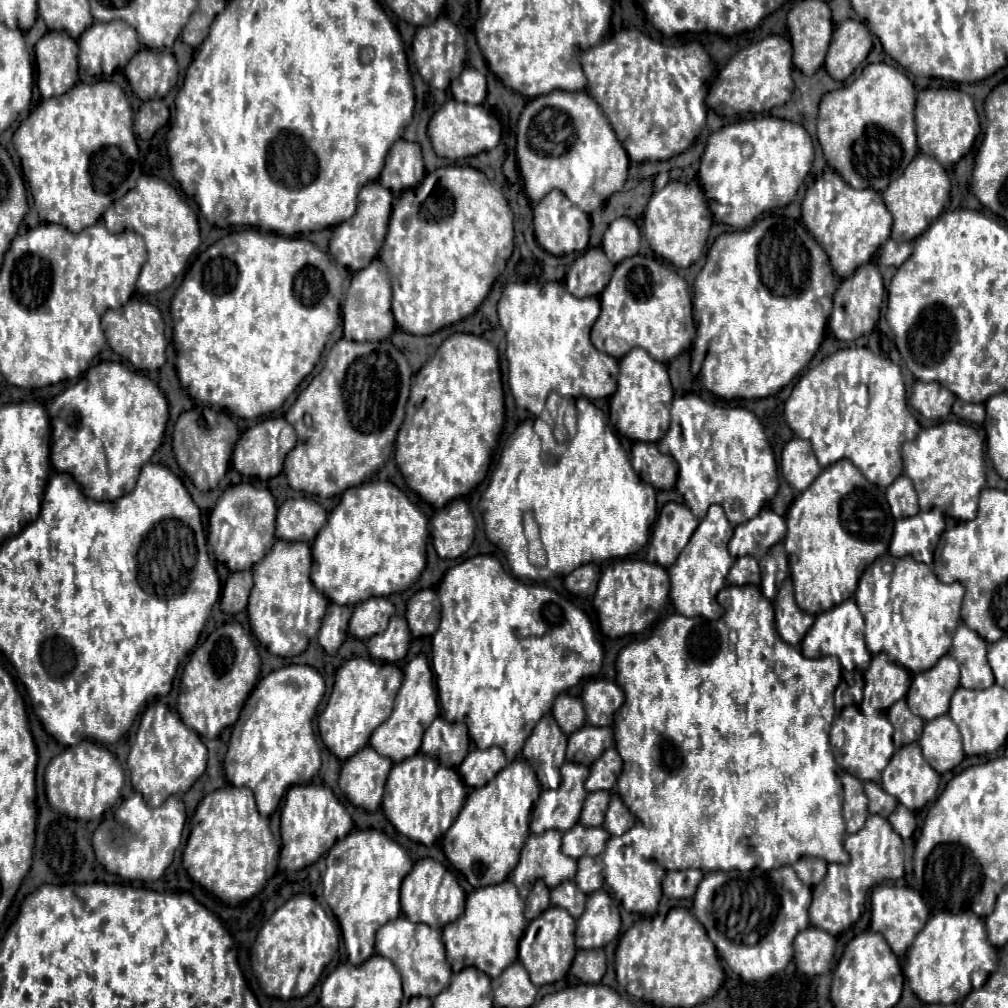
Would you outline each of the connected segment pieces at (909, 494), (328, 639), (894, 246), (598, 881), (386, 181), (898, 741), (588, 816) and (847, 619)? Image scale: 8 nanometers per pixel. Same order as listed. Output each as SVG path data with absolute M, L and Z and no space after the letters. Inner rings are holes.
M900 475L886 491L886 499L890 503L892 515L896 519L902 517L912 517L918 513L918 499L916 491L912 487L912 481L906 475Z
M336 603L328 605L328 611L322 619L322 627L318 631L318 643L328 655L334 655L342 645L348 631L350 615L352 615L352 607L340 607Z
M888 239L878 255L878 261L882 265L894 265L900 267L904 261L908 261L912 255L912 243L896 243L894 239Z
M584 855L584 859L578 859L578 871L576 871L576 885L588 895L594 893L598 889L602 889L604 885L604 877L602 877L602 867L596 863L594 857Z
M398 139L386 155L386 165L379 176L379 182L392 193L400 193L406 187L414 187L416 183L420 183L422 177L424 163L420 145Z
M900 699L900 703L894 703L888 709L888 719L894 725L894 745L896 747L918 741L924 721L918 715L912 715L904 699Z
M596 791L596 793L588 793L584 807L582 807L582 815L580 815L580 823L586 827L600 827L604 823L604 815L610 803L610 791Z
M848 599L848 601L832 607L830 611L824 611L824 613L816 615L814 625L810 627L810 631L804 635L804 639L802 639L802 643L800 643L800 649L802 649L802 653L804 653L806 657L842 655L842 653L854 649L854 651L852 651L852 653L854 653L854 657L852 657L854 669L858 667L860 671L864 671L864 669L868 669L868 663L870 663L872 655L868 653L868 649L866 649L866 645L864 645L862 641L858 643L858 637L860 637L858 633L860 633L862 627L864 627L864 619L862 619L862 613L858 611L858 605L856 605L854 599Z

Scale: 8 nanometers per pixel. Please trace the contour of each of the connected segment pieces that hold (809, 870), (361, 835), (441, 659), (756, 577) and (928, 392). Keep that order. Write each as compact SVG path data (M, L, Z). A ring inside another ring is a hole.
M800 857L792 869L800 875L800 879L812 888L822 881L827 872L827 863L824 860L812 857Z
M376 829L353 830L348 837L338 841L332 847L332 851L328 851L325 860L328 869L322 878L323 899L326 899L329 910L336 915L340 929L342 929L348 962L352 965L360 965L364 963L364 959L374 955L376 931L384 923L400 917L400 883L404 875L412 869L412 861L408 853L396 841L392 841L388 835Z
M476 555L472 559L466 559L464 563L448 569L448 573L443 576L438 585L438 599L442 603L442 619L440 619L438 631L432 635L431 666L434 675L436 675L436 687L438 687L440 705L444 709L444 717L448 721L464 721L468 725L468 733L470 735L492 735L492 743L496 743L496 747L500 747L504 751L504 755L506 755L506 759L510 763L512 759L520 757L522 747L524 747L528 735L532 733L532 729L536 727L536 723L546 713L550 713L550 709L554 705L554 699L562 691L578 685L580 679L594 677L594 675L600 673L604 657L603 646L598 641L594 629L592 629L590 619L578 607L574 607L568 599L564 599L562 595L558 595L556 591L543 584L526 585L526 583L520 583L518 579L514 579L512 575L508 575L504 571L502 563L496 557L492 557L492 555ZM548 671L552 671L552 691L548 689Z
M750 555L738 557L728 573L728 583L730 585L760 585L760 569L758 561Z
M916 381L912 387L910 405L926 419L940 419L950 413L954 399L956 397L952 395L952 391L948 391L938 381L934 381L934 383Z

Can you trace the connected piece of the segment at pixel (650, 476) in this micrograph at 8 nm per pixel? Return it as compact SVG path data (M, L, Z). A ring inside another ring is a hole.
M635 441L631 449L634 469L654 489L672 489L678 477L678 465L670 455L662 455L656 443Z

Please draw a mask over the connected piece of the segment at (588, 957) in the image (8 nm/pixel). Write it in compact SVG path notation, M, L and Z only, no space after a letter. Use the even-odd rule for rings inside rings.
M590 949L590 951L578 951L570 973L578 977L582 983L600 983L600 979L606 973L606 957L604 949Z

